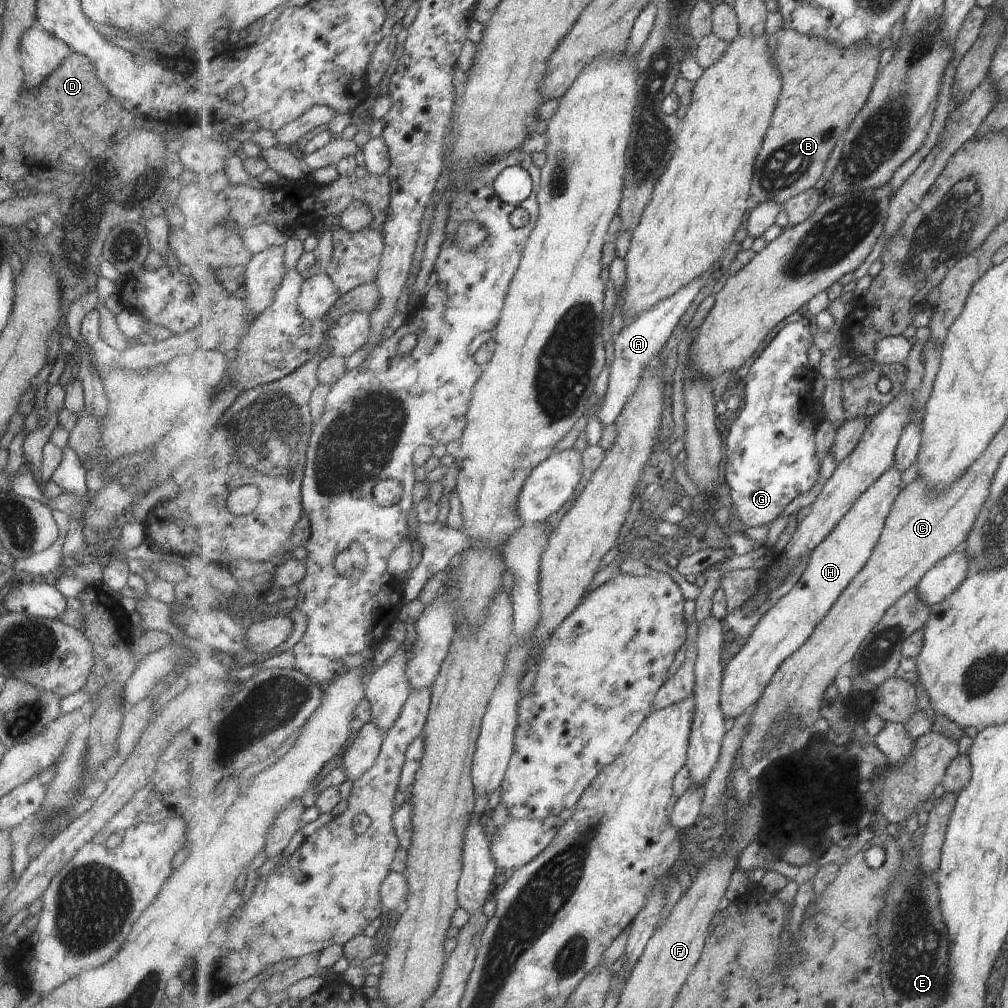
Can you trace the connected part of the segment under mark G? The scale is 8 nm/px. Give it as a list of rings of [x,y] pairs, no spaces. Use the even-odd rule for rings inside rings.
[[[792,323],[784,326],[776,337],[769,343],[765,351],[754,361],[750,367],[750,371],[746,376],[747,388],[745,390],[746,404],[741,409],[738,419],[730,426],[725,444],[725,485],[730,489],[732,505],[737,509],[736,514],[743,523],[744,528],[763,526],[763,524],[771,524],[775,522],[775,518],[779,518],[779,514],[785,510],[787,504],[791,504],[797,496],[807,494],[808,490],[815,488],[821,476],[821,468],[824,459],[817,458],[817,431],[822,426],[824,420],[816,410],[814,401],[816,400],[816,389],[814,388],[816,370],[809,368],[809,348],[814,344],[814,329],[812,326],[803,326],[801,323]]]

